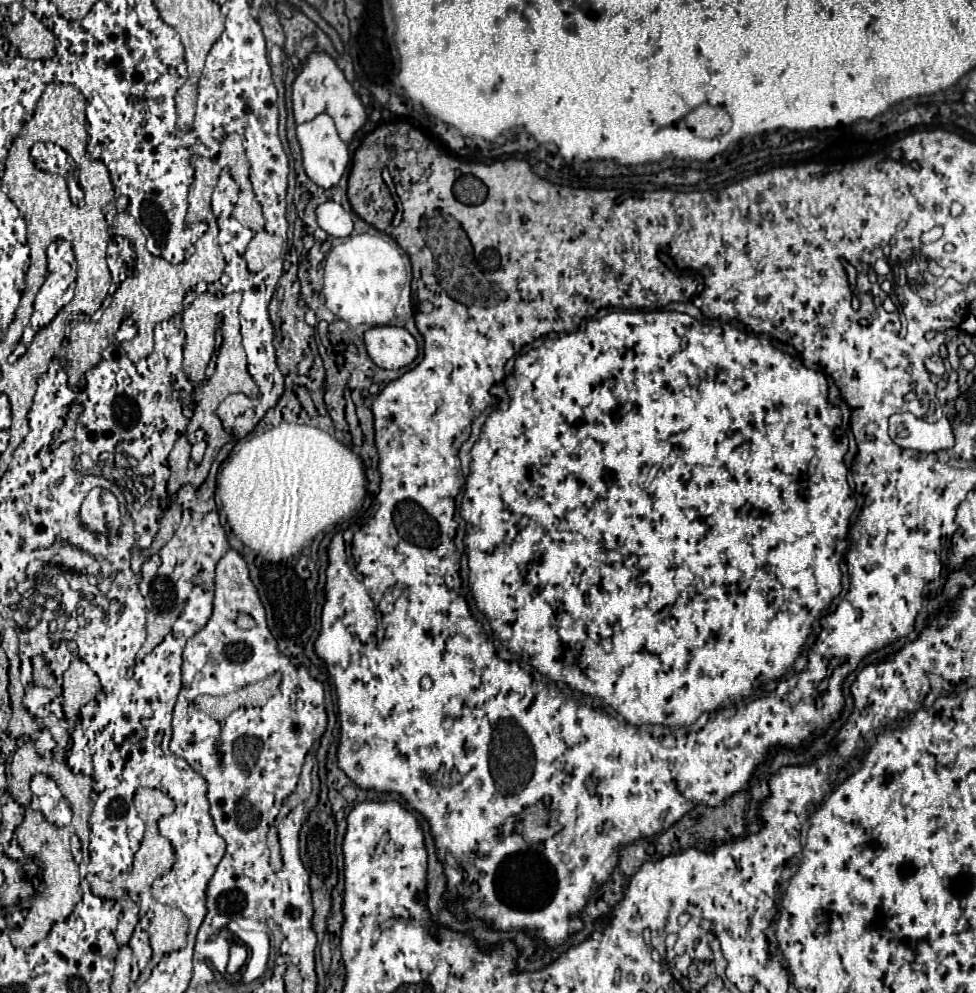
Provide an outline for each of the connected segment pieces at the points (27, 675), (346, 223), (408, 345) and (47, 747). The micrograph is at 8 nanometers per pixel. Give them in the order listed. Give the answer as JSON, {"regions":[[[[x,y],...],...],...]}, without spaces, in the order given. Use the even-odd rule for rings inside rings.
{"regions":[[[[20,657],[21,682],[25,687],[31,682],[31,675],[33,671],[33,667],[32,667],[33,658],[34,657]]],[[[326,201],[316,209],[318,225],[330,237],[348,237],[352,233],[352,217],[336,201]]],[[[372,327],[364,333],[370,359],[382,369],[400,369],[418,355],[416,339],[404,327]]],[[[44,728],[36,735],[35,748],[38,753],[50,754],[55,746],[55,741],[48,729]]]]}

